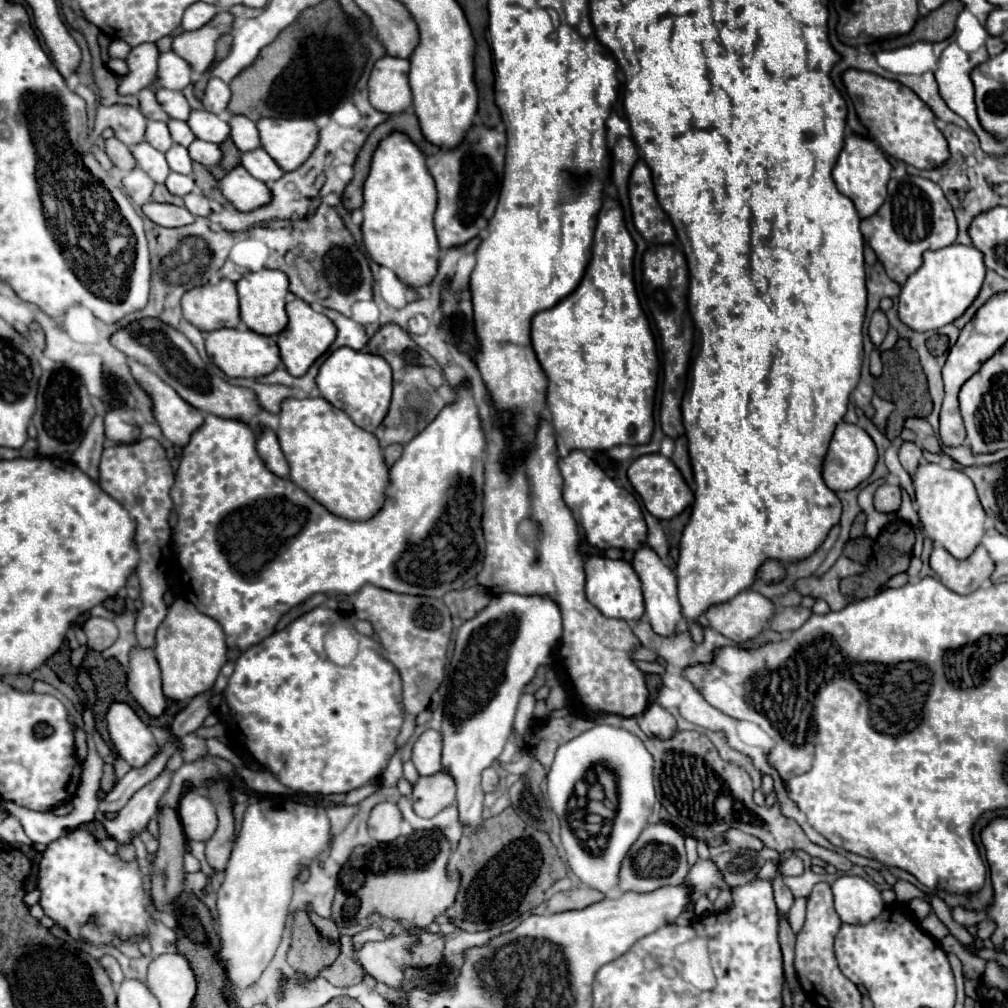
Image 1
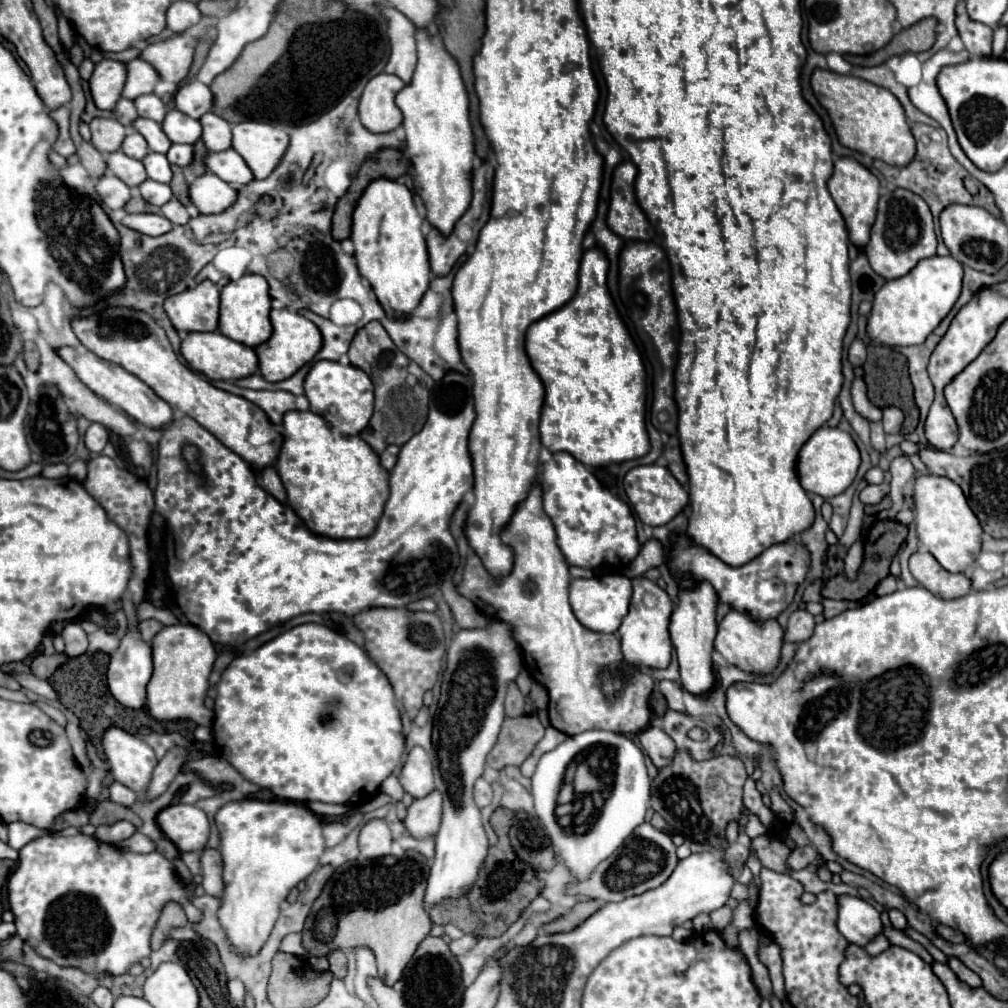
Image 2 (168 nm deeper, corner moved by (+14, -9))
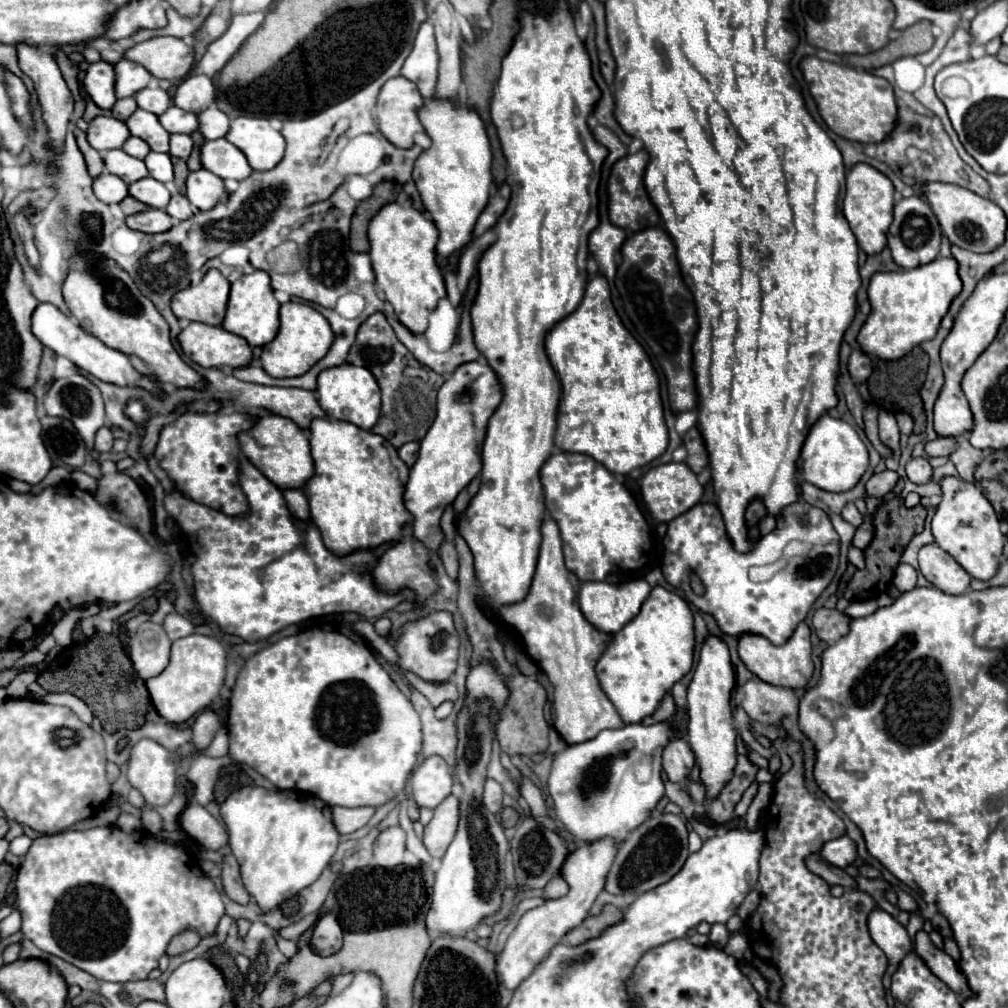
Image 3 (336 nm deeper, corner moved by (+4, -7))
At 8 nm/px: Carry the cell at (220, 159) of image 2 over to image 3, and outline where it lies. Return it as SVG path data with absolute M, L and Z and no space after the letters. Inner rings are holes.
M226 138L204 142L202 146L202 166L220 178L244 180L252 174L252 166L240 148L236 148Z

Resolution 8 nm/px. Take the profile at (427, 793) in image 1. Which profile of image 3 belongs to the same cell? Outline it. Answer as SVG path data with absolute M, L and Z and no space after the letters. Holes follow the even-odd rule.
M452 794L434 808L432 820L424 826L424 846L432 856L440 858L446 852L456 834L458 814L458 798Z

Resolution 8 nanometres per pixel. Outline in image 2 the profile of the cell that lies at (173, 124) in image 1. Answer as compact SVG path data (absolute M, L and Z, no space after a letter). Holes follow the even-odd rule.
M136 118L136 120L132 122L132 128L134 128L136 132L140 132L140 134L146 138L146 142L148 142L148 146L150 146L150 152L166 154L168 148L172 146L172 142L168 140L168 136L162 132L160 124L154 122L154 120Z

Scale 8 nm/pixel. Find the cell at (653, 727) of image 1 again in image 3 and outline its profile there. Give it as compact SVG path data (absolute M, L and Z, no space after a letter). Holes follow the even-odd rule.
M672 738L662 752L662 766L664 766L664 772L668 774L670 782L682 782L684 778L688 778L688 774L694 766L692 748L684 740Z

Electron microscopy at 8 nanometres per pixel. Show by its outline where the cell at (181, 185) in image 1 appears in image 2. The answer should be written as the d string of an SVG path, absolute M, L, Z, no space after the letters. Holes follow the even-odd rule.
M154 180L142 182L142 186L138 186L138 190L140 190L140 196L142 196L148 204L154 204L154 206L164 206L164 204L172 198L170 186L168 186L168 184L154 182Z

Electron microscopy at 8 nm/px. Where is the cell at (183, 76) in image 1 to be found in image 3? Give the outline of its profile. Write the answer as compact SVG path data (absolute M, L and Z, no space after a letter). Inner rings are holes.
M126 58L120 60L114 68L116 68L116 96L118 98L136 96L152 80L152 74L142 64L136 64Z

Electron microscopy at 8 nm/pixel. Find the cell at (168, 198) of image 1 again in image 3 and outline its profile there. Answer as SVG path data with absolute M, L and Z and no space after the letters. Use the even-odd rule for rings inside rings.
M132 196L124 198L124 200L120 202L120 208L124 210L124 214L126 214L126 216L136 214L136 212L144 212L144 210L148 210L148 206L146 206L146 204L142 204L140 200L136 200L136 198L132 198Z

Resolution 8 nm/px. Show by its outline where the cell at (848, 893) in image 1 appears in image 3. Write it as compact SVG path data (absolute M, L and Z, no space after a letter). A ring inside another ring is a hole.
M874 908L868 914L868 932L870 932L870 938L884 950L888 958L888 968L882 979L884 990L888 991L891 986L892 972L896 970L898 962L912 950L910 938L906 934L906 928L880 908Z

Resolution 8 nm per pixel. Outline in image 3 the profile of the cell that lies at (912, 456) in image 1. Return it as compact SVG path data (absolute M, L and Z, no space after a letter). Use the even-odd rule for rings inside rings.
M912 458L906 464L906 476L914 484L926 484L932 480L932 466L926 458Z

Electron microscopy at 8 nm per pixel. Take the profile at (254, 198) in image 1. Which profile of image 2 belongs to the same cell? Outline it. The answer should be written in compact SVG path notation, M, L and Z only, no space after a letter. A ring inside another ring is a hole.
M212 172L194 178L188 184L188 194L200 214L220 214L236 200L236 190Z

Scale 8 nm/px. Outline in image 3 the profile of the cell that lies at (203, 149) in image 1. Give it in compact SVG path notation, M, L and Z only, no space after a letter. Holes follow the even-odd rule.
M172 134L170 136L170 156L186 160L194 148L194 142L186 134Z

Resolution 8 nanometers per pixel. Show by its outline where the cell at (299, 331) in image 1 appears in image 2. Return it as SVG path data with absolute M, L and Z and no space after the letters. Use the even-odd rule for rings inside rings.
M274 308L270 312L270 322L272 322L272 336L262 344L256 346L256 356L258 356L258 370L268 382L280 382L296 374L304 364L308 364L318 350L322 348L322 334L320 330L302 314L290 312L286 308Z

